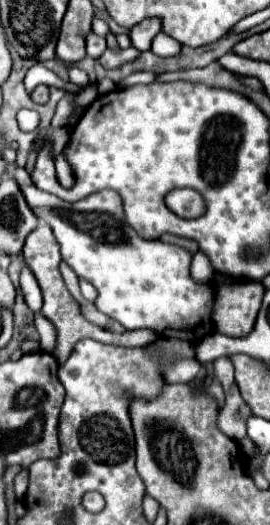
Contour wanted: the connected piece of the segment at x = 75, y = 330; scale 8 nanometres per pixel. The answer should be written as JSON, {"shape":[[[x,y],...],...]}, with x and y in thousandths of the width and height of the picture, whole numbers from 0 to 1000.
{"shape":[[[148,427],[104,453],[96,453],[96,465],[89,465],[89,495],[96,503],[119,510],[148,549],[156,549],[156,560],[163,560],[163,583],[156,583],[156,598],[207,621],[215,629],[215,655],[207,655],[207,667],[200,667],[200,678],[215,682],[222,693],[237,693],[252,686],[252,678],[267,674],[274,659],[289,648],[304,644],[348,644],[363,651],[407,651],[422,659],[533,659],[533,655],[556,655],[563,640],[548,629],[496,629],[496,632],[459,632],[459,636],[422,636],[422,632],[400,632],[356,617],[333,617],[304,594],[296,594],[296,583],[289,575],[267,568],[267,560],[252,556],[252,549],[237,545],[237,533],[222,526],[222,514],[215,514],[215,503],[222,503],[222,469],[193,446],[193,434],[178,427]]]}

